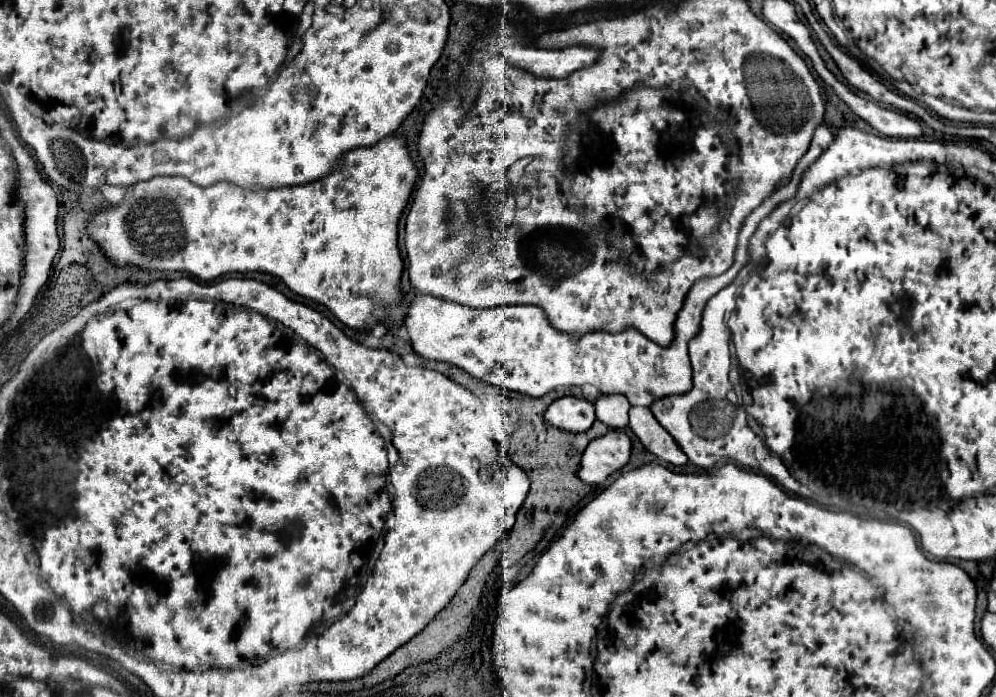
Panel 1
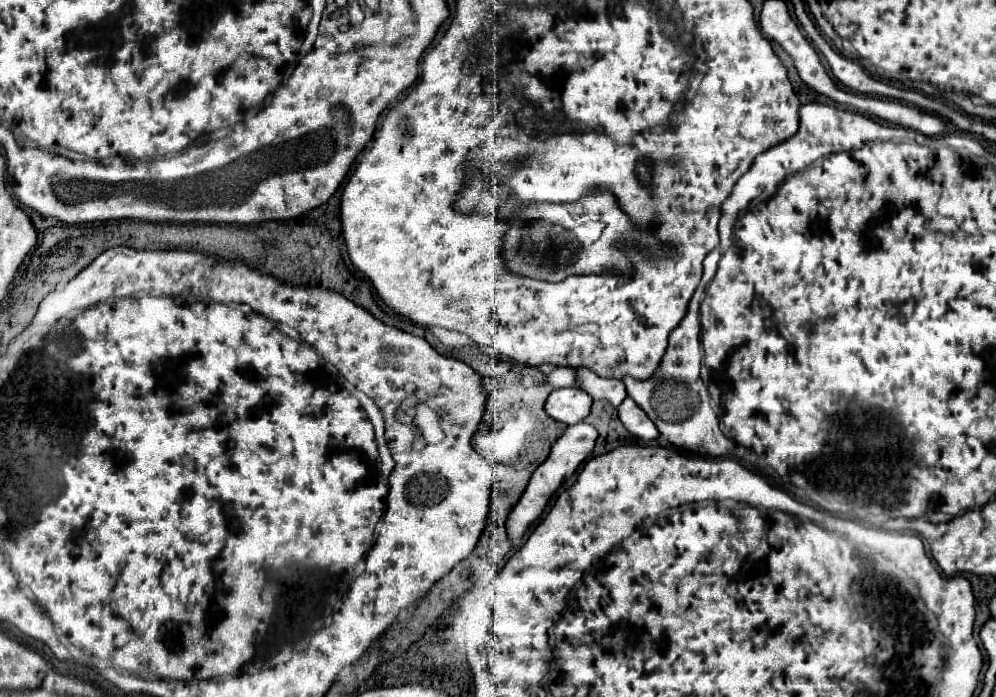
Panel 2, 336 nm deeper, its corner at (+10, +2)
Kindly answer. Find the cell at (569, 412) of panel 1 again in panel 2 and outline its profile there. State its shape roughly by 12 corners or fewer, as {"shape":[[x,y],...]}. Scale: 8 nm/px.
{"shape":[[558,388],[546,412],[576,424],[590,414],[592,398],[576,388]]}

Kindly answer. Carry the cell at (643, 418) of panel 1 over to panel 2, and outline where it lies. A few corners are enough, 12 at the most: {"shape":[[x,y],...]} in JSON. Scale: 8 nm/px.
{"shape":[[632,398],[618,406],[626,430],[642,440],[654,440],[658,430]]}

